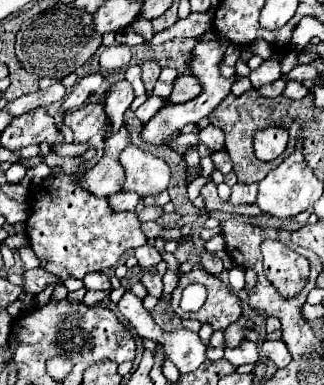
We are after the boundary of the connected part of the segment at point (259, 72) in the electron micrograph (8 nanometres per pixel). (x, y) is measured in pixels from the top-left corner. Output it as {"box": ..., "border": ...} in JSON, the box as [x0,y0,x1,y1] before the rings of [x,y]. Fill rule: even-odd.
{"box":[250,58,282,88],"border":[[[274,58],[264,60],[260,68],[256,68],[256,70],[250,72],[250,80],[252,80],[252,84],[254,84],[256,88],[262,86],[262,84],[274,82],[274,80],[278,80],[280,76],[282,76],[282,72],[280,72],[280,64],[278,64],[278,60],[274,60]]]}

